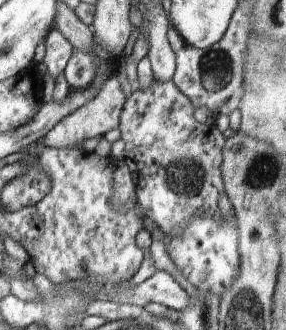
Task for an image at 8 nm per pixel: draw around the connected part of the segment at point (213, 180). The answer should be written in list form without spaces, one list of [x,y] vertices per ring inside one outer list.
[[[153,80],[148,89],[144,91],[134,89],[130,97],[125,99],[118,127],[126,146],[124,151],[126,157],[123,161],[131,171],[137,209],[144,217],[150,218],[152,223],[158,225],[164,235],[170,237],[184,231],[196,219],[206,217],[218,223],[236,219],[234,207],[228,199],[223,183],[222,149],[225,145],[223,133],[220,133],[214,122],[198,123],[194,118],[194,112],[190,99],[172,80],[165,83]]]

